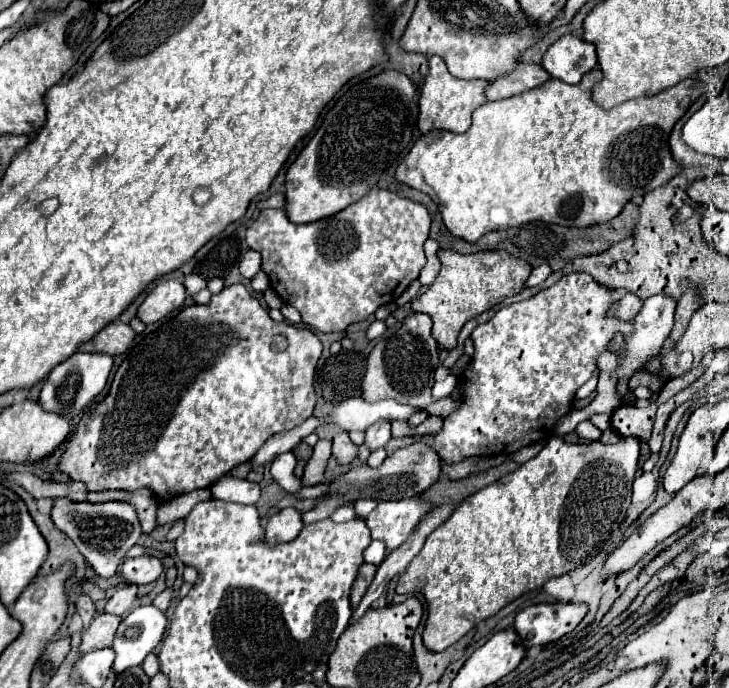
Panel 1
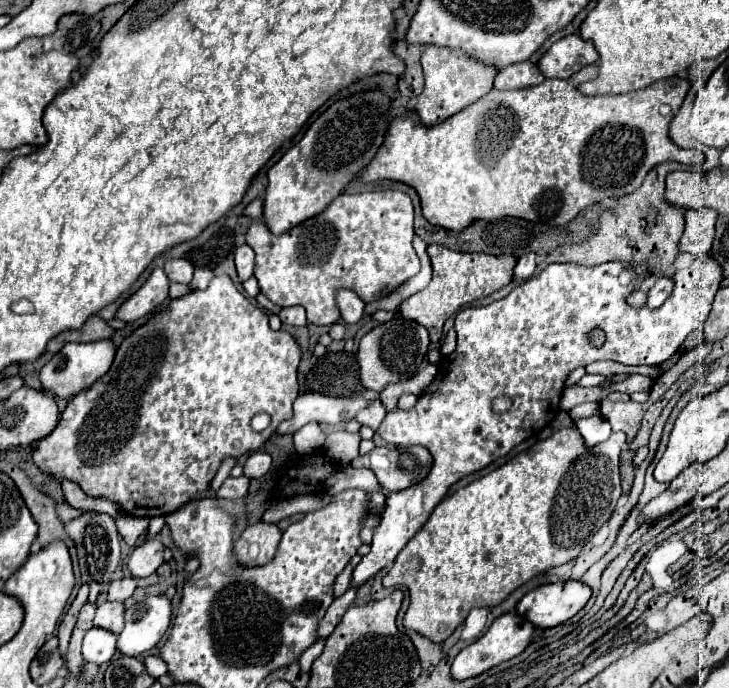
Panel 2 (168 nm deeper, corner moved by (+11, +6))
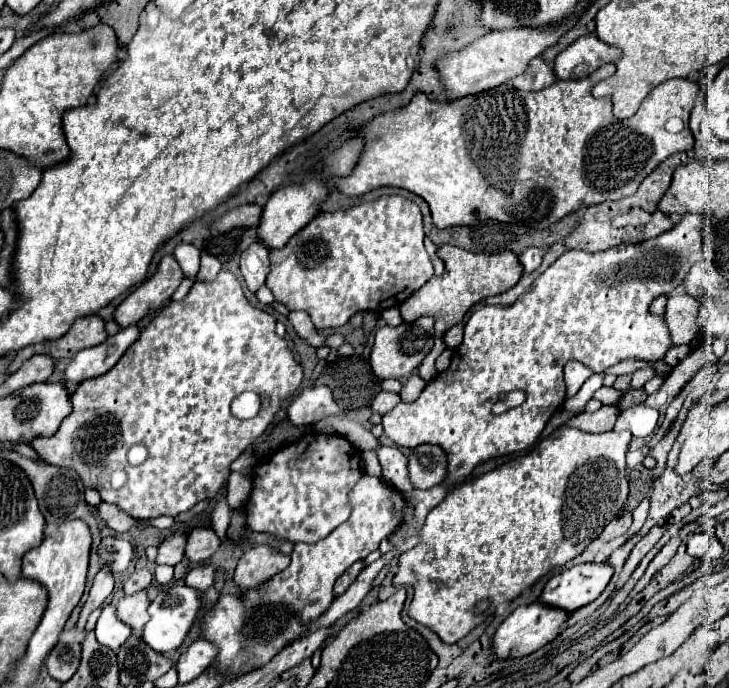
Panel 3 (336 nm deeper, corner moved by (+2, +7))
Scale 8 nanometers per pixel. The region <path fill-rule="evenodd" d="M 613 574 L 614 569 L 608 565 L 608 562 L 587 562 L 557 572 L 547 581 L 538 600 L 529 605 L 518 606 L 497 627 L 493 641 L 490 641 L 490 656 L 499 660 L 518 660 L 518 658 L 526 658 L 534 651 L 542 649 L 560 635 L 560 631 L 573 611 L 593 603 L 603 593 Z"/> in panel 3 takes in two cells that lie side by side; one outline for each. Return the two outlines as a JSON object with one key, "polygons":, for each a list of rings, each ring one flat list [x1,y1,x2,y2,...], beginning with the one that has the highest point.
{"polygons":[[[605,563,578,564,557,572,543,587,540,604,572,614,593,603,607,587,614,569]],[[538,600,529,605,518,606,495,630,493,641,490,641,490,656,499,660,526,658,556,639,569,617,570,613,561,609,547,608]]]}

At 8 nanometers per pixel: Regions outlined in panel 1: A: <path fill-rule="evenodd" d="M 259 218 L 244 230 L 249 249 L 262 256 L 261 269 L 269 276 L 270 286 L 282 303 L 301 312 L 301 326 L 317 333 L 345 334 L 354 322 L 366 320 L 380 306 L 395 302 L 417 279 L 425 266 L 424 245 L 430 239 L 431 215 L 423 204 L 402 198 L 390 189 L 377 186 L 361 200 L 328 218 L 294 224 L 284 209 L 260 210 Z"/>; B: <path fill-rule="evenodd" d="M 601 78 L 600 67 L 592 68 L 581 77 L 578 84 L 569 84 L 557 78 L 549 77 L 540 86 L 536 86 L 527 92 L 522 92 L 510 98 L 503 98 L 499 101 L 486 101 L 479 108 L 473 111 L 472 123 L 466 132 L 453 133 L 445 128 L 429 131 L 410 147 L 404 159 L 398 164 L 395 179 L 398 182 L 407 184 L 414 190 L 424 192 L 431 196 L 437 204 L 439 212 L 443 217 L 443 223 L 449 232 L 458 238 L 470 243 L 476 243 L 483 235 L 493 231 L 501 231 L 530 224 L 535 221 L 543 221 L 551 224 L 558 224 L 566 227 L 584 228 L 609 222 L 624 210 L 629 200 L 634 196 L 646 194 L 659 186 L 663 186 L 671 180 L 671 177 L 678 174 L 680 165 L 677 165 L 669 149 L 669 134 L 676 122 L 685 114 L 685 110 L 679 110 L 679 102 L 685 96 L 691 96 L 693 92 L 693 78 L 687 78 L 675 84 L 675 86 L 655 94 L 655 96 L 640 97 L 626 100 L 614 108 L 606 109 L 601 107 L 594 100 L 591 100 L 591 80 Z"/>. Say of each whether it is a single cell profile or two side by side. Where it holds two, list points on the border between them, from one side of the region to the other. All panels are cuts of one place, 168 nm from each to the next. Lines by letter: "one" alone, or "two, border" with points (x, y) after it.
A: one
B: one

